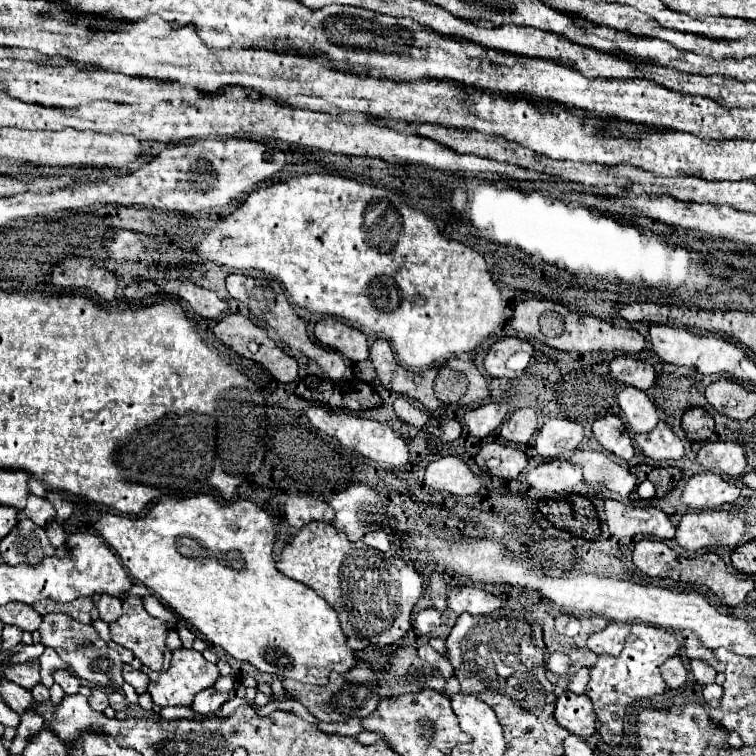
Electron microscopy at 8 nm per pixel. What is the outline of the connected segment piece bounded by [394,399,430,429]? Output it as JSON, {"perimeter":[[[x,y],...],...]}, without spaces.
{"perimeter":[[[396,399],[396,401],[394,401],[394,411],[396,411],[396,415],[398,415],[404,423],[418,427],[418,429],[424,429],[424,425],[430,421],[430,417],[428,417],[424,411],[420,411],[418,407],[414,407],[414,405],[408,403],[406,399]]]}

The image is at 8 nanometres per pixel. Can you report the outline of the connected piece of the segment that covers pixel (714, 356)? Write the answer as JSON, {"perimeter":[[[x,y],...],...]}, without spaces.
{"perimeter":[[[650,325],[650,341],[652,341],[652,347],[654,347],[656,355],[666,363],[698,369],[702,375],[720,373],[720,375],[726,375],[726,377],[730,375],[732,379],[742,379],[740,361],[746,357],[746,353],[740,347],[736,347],[734,343],[728,343],[720,337],[694,335],[690,331],[668,327],[668,325]]]}

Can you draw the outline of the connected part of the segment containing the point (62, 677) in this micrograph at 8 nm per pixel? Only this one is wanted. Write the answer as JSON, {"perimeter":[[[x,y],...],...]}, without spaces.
{"perimeter":[[[60,669],[60,671],[56,671],[54,673],[54,681],[64,689],[64,693],[68,693],[68,695],[72,695],[72,693],[78,693],[78,689],[80,689],[80,685],[82,685],[82,681],[80,679],[76,679],[70,671],[66,671],[66,669]]]}

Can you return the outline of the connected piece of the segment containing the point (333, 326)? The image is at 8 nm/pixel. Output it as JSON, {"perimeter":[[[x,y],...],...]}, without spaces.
{"perimeter":[[[322,319],[314,327],[314,335],[326,349],[336,349],[352,363],[368,359],[368,339],[360,329],[336,319]]]}

